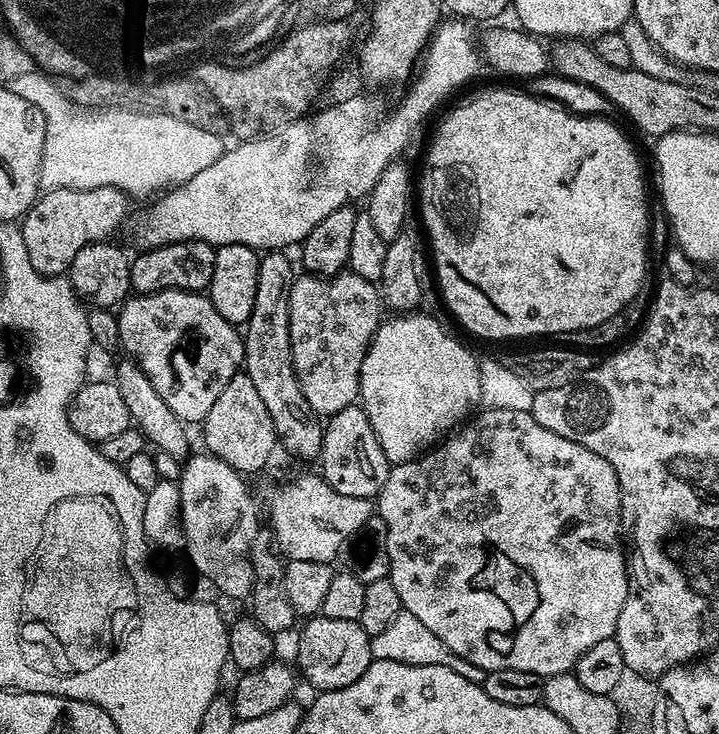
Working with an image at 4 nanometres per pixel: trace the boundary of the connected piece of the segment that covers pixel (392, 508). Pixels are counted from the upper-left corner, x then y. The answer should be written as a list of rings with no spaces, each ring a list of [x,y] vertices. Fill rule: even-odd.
[[[484,408],[477,411],[467,422],[461,423],[451,434],[445,435],[431,450],[417,456],[415,460],[407,460],[401,464],[391,465],[386,482],[382,486],[378,497],[378,514],[382,518],[382,522],[386,522],[386,554],[390,554],[388,579],[394,582],[394,590],[398,590],[401,609],[414,614],[414,618],[418,618],[418,622],[422,622],[422,626],[426,626],[426,630],[430,630],[430,634],[438,637],[454,654],[458,654],[458,658],[478,666],[482,671],[493,672],[494,670],[506,670],[507,668],[510,670],[530,670],[530,674],[538,674],[541,678],[562,674],[563,672],[572,672],[578,658],[582,658],[582,654],[586,654],[586,650],[590,650],[590,646],[595,646],[598,642],[611,640],[615,637],[618,614],[622,614],[622,606],[626,602],[630,579],[630,564],[629,561],[624,561],[624,548],[620,545],[622,521],[620,518],[618,474],[614,474],[614,466],[610,466],[610,462],[606,462],[606,458],[594,454],[594,450],[586,450],[586,446],[582,446],[578,442],[570,442],[570,438],[562,438],[562,434],[554,434],[554,430],[546,430],[546,426],[538,426],[538,422],[531,412]]]

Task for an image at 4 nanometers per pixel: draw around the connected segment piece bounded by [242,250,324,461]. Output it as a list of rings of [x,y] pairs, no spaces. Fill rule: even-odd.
[[[268,250],[260,256],[258,266],[258,290],[254,294],[254,310],[250,310],[250,318],[243,329],[244,363],[243,371],[248,373],[250,382],[254,382],[266,411],[270,414],[270,422],[274,422],[276,438],[281,449],[284,448],[292,456],[300,460],[315,461],[322,450],[324,430],[321,421],[312,411],[310,402],[306,402],[306,394],[302,394],[302,386],[298,386],[298,378],[292,361],[290,346],[290,290],[294,279],[292,260],[284,250]]]

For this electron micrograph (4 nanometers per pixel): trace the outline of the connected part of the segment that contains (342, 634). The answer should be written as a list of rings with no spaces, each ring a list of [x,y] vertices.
[[[317,614],[305,624],[308,625],[301,630],[300,641],[296,644],[294,664],[299,675],[303,679],[305,676],[316,690],[338,690],[342,686],[350,686],[350,682],[358,682],[358,678],[366,674],[373,661],[372,642],[366,630],[362,630],[359,620],[326,618]]]

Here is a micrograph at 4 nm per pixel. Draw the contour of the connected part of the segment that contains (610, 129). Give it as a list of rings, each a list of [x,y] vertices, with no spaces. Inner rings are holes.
[[[492,88],[489,92],[480,92],[473,100],[460,104],[440,125],[432,136],[432,145],[428,148],[428,157],[424,160],[424,173],[418,176],[418,212],[424,219],[423,231],[426,240],[432,243],[432,260],[436,263],[436,280],[440,283],[440,292],[448,303],[450,311],[456,315],[456,320],[468,332],[481,336],[484,340],[520,340],[523,336],[556,336],[574,330],[586,330],[590,326],[598,326],[598,322],[606,322],[606,318],[618,314],[629,304],[637,299],[640,287],[644,284],[644,271],[648,268],[648,196],[644,193],[644,172],[640,169],[640,160],[628,141],[628,136],[616,124],[611,124],[610,119],[601,118],[599,115],[580,115],[571,109],[559,104],[556,100],[547,99],[531,91],[511,92],[508,88]]]

